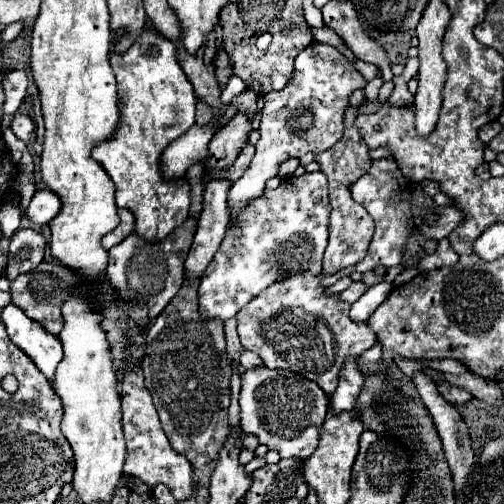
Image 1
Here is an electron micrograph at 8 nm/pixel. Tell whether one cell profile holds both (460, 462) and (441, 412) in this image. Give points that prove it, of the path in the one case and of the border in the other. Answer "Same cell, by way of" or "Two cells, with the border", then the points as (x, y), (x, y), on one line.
Same cell, by way of (449, 437)

